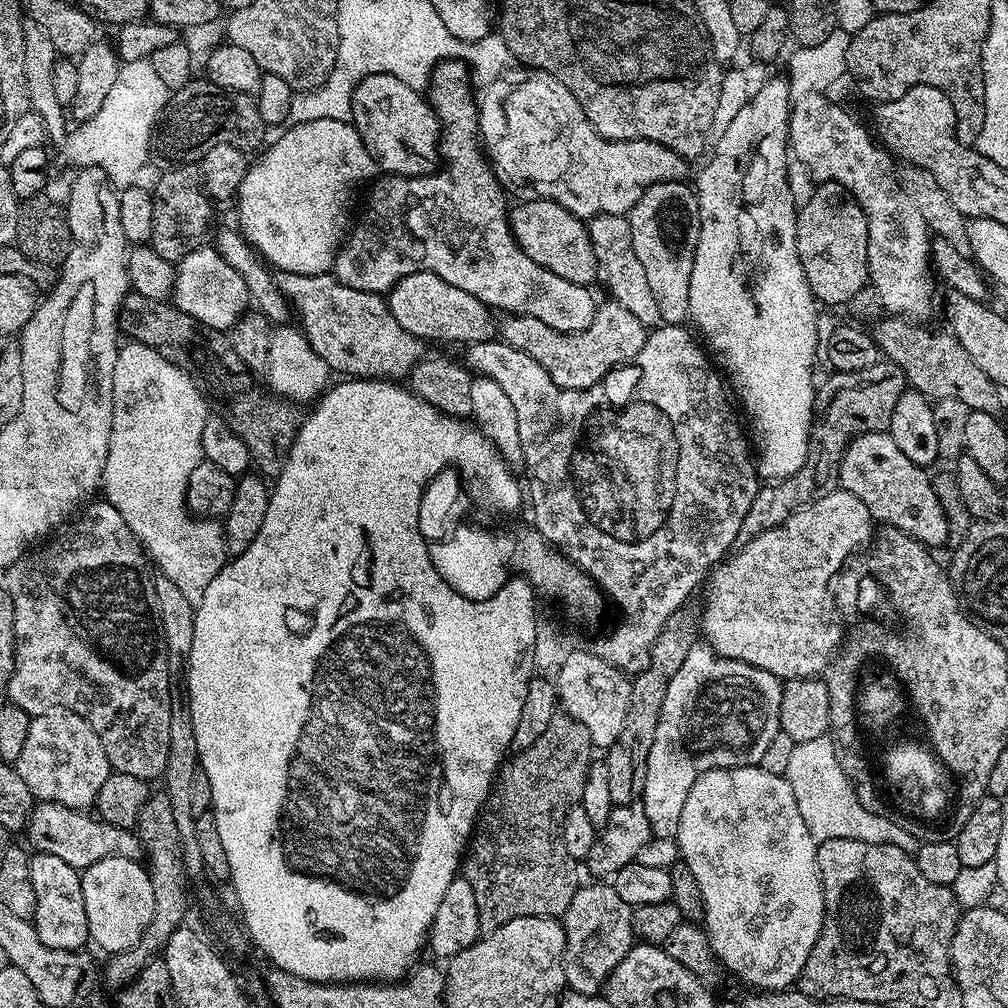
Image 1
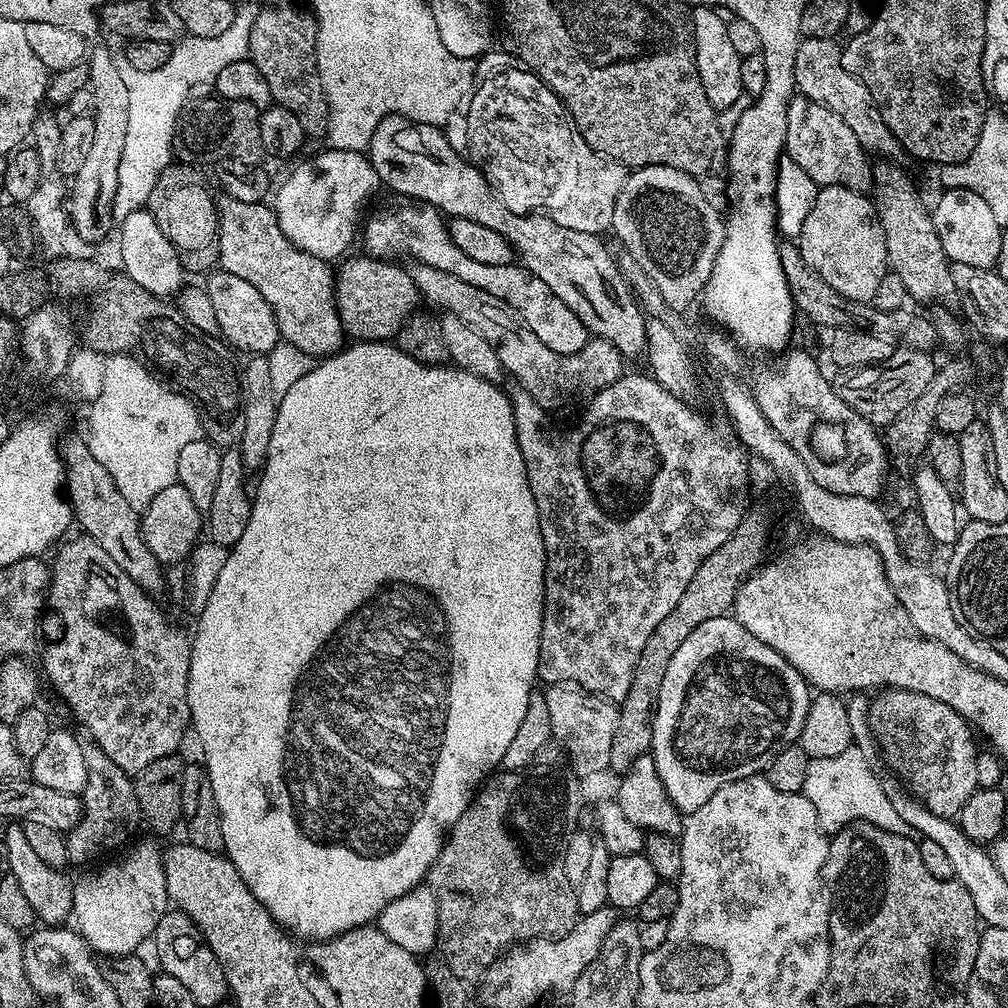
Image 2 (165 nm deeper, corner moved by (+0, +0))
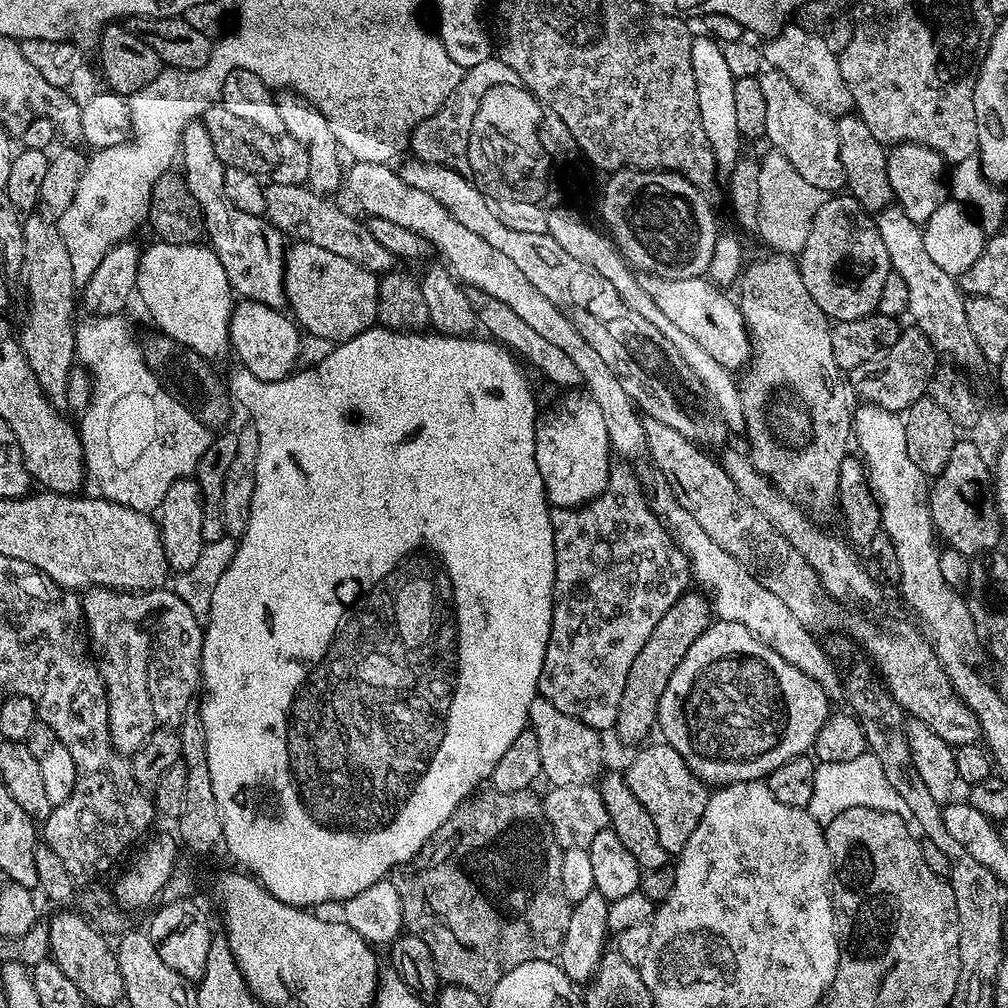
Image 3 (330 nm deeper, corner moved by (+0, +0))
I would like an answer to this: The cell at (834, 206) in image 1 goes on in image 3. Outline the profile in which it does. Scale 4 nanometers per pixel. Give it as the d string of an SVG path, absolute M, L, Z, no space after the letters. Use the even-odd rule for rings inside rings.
M832 194L825 199L818 214L814 214L810 238L806 238L806 246L798 253L798 263L802 282L806 282L806 290L810 290L810 298L818 302L832 322L873 315L882 294L882 285L886 282L886 274L892 271L892 259L886 250L886 242L882 242L882 234L878 234L875 219L850 194Z

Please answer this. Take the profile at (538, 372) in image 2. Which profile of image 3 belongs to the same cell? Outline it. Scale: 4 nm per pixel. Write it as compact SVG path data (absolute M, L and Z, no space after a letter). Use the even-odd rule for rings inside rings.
M271 182L264 184L266 208L264 216L285 237L296 242L322 246L322 250L330 250L330 254L339 254L342 258L350 258L358 266L377 274L393 271L397 267L398 258L378 238L370 234L365 221L355 220L348 212L338 208L327 195L313 192L311 188L295 184L282 186Z

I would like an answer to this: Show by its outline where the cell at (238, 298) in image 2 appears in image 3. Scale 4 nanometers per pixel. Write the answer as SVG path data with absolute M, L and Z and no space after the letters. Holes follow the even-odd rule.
M241 299L233 307L228 323L228 342L231 351L241 360L243 371L254 374L256 380L274 382L291 376L298 364L301 329L291 315L269 304Z

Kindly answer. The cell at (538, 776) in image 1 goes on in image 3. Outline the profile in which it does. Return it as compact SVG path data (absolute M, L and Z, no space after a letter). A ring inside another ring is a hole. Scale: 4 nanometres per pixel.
M532 790L526 792L484 791L477 791L457 806L454 814L450 814L450 818L446 818L446 822L442 822L440 829L433 834L428 845L416 855L415 860L409 860L407 864L403 865L402 872L405 872L405 875L396 882L407 931L411 935L422 938L422 942L426 942L426 946L430 946L430 954L440 970L441 981L481 994L491 992L494 986L498 986L498 978L502 978L502 974L514 970L514 966L522 966L522 962L556 960L559 957L562 942L566 938L566 926L570 926L570 914L573 906L573 901L566 898L566 890L562 890L564 849L556 841L555 834L544 816L541 797L539 795L536 797L535 791Z

